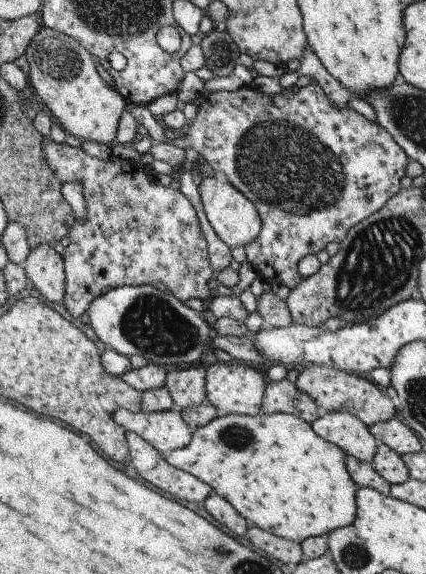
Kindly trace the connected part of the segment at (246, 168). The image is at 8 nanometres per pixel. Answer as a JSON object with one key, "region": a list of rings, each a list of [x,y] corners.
{"region":[[[313,83],[302,87],[294,95],[286,97],[266,95],[253,84],[234,92],[204,92],[198,103],[198,115],[191,123],[190,131],[174,141],[166,137],[148,108],[126,103],[137,123],[142,124],[154,142],[174,145],[180,149],[195,149],[206,159],[214,173],[223,173],[227,181],[256,207],[261,218],[260,235],[245,246],[247,262],[266,280],[270,270],[274,277],[289,289],[302,280],[298,263],[309,254],[316,254],[328,243],[342,242],[346,233],[382,209],[390,197],[401,191],[408,157],[398,143],[377,122],[368,121],[354,109],[334,107],[320,85]]]}

